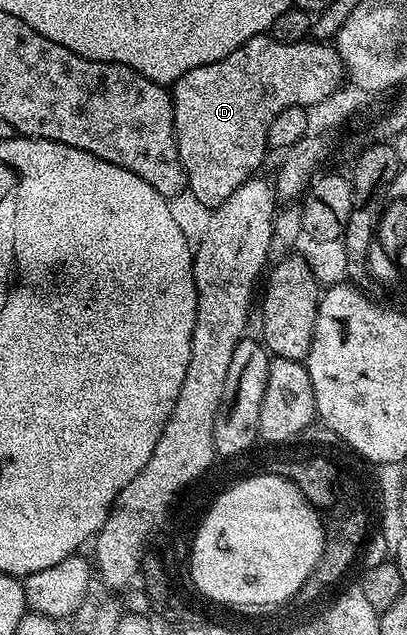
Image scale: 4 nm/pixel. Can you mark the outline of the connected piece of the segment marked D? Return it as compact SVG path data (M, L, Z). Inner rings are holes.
M259 34L254 36L254 40L246 40L246 44L242 44L242 48L230 52L230 56L226 56L214 64L202 64L202 68L194 68L190 72L186 72L186 76L182 76L177 82L172 83L170 93L172 107L174 108L174 128L176 129L178 152L184 165L184 171L188 173L187 193L194 195L202 204L213 208L222 205L226 200L230 200L230 196L234 196L234 192L238 192L240 185L259 171L256 169L263 164L264 153L269 153L268 129L270 128L270 123L274 120L274 116L278 116L278 112L282 112L282 108L290 108L291 106L307 108L318 104L319 101L325 100L331 93L339 89L345 78L344 62L340 59L340 54L335 45L329 44L324 40L305 40L294 44L282 44L268 34Z

